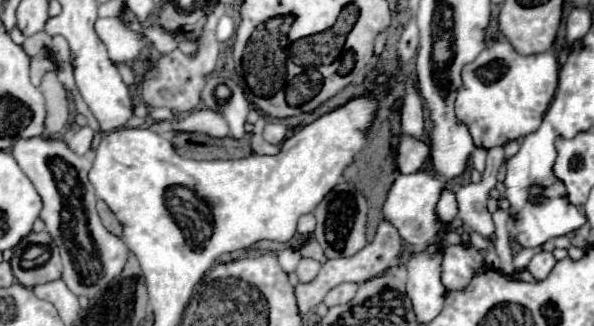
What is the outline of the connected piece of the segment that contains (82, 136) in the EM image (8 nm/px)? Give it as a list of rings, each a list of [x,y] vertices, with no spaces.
[[[80,127],[70,139],[68,139],[68,147],[78,153],[78,155],[84,155],[90,151],[90,145],[92,145],[92,139],[94,139],[94,131],[90,127]]]

